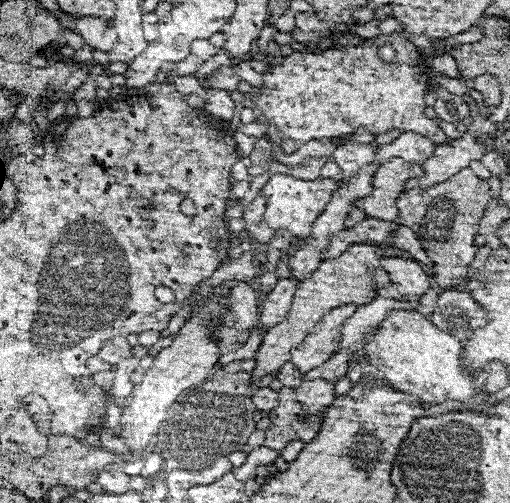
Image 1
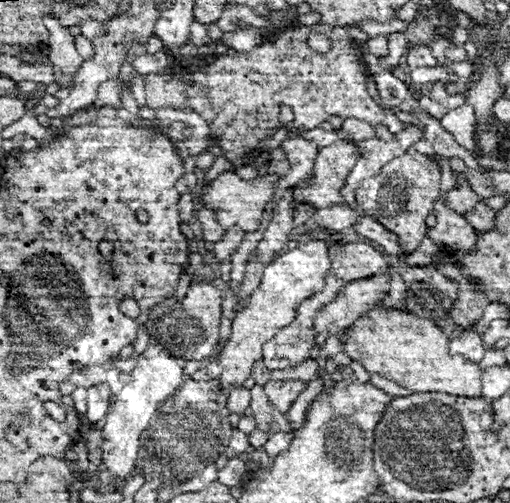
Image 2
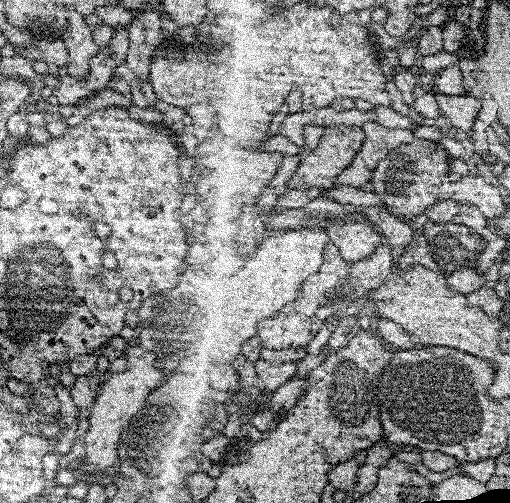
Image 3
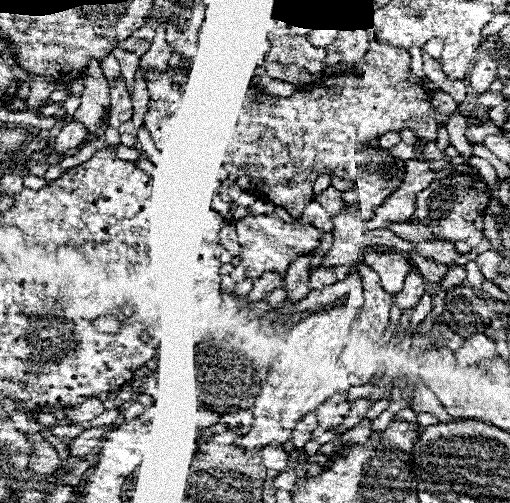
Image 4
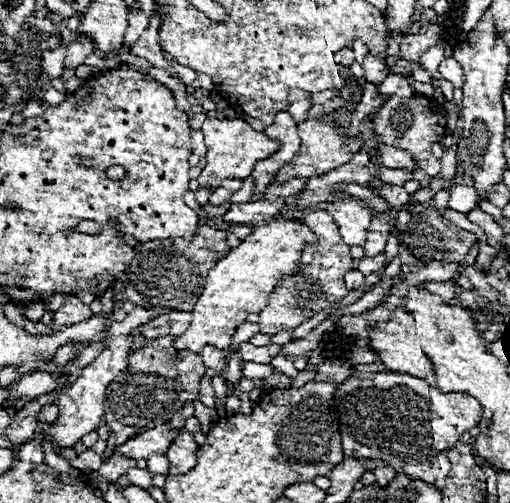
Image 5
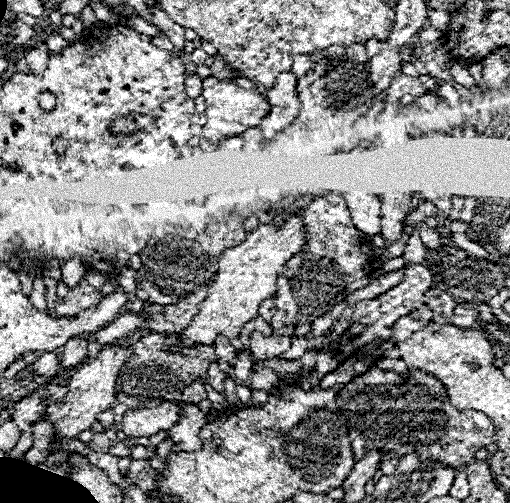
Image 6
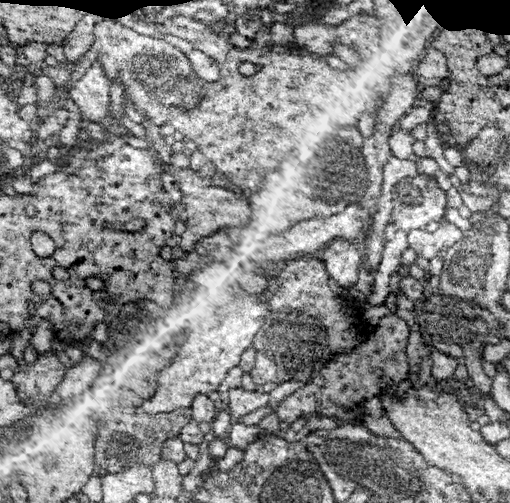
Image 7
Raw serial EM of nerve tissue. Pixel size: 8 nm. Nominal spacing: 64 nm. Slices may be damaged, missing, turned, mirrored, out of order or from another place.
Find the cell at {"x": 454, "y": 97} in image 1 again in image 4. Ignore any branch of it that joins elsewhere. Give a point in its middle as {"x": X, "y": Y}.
{"x": 457, "y": 126}

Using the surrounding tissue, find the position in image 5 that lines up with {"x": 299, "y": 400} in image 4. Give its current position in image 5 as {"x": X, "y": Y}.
{"x": 239, "y": 303}

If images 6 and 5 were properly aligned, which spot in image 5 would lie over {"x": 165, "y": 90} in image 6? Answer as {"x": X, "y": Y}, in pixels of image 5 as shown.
{"x": 164, "y": 131}

